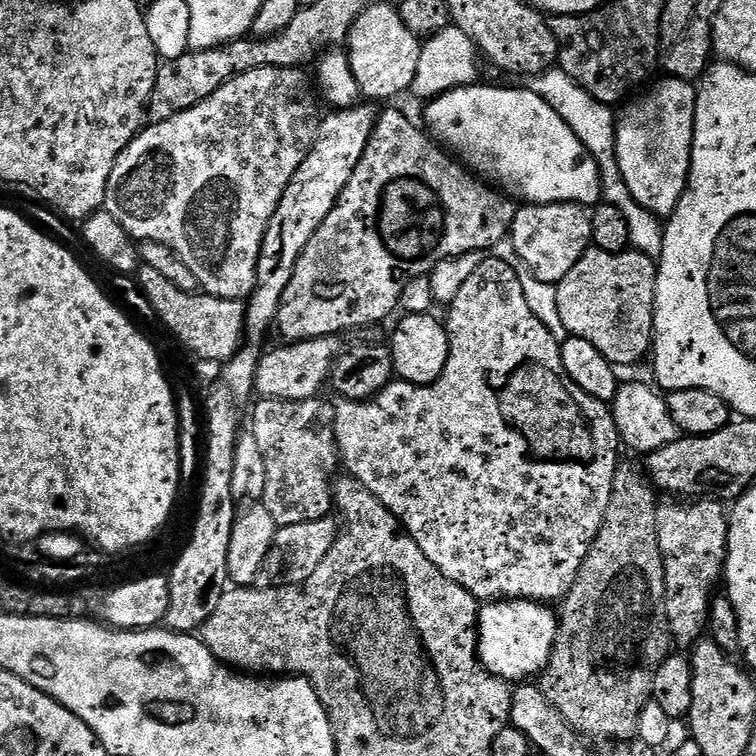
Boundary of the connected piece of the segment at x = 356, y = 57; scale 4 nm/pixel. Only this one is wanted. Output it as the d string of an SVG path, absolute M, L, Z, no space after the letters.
M372 3L354 22L346 41L346 55L360 87L361 97L381 102L407 93L414 82L414 74L418 74L421 45L421 37L407 28L395 3Z

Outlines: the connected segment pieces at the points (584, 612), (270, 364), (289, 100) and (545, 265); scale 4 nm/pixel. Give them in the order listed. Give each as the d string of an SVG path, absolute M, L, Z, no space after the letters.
M624 463L617 467L606 518L578 570L574 586L562 601L564 609L558 612L554 650L538 677L538 687L546 702L558 710L572 729L596 742L628 742L637 735L639 716L652 698L654 674L658 674L658 666L670 654L664 563L656 529L656 496L657 489L641 469L639 472L634 465Z
M323 336L317 340L281 343L281 348L265 351L256 371L257 397L266 400L310 400L321 395L320 387L329 383L332 363L342 351L340 336Z
M259 68L258 70L250 70L246 74L242 74L230 82L226 82L226 86L214 90L214 94L210 94L210 98L198 102L198 106L190 106L190 110L182 110L182 114L174 114L174 118L166 118L166 122L158 122L157 124L149 123L147 127L141 130L141 132L132 139L130 146L126 146L126 150L122 150L118 162L114 162L114 170L110 174L110 182L106 186L103 211L114 214L116 221L132 235L133 240L137 242L153 240L154 242L162 242L162 246L170 246L170 250L174 250L174 254L178 254L178 258L182 258L182 262L186 262L186 266L190 266L190 270L194 270L194 278L198 278L200 288L203 289L207 295L238 301L243 301L245 298L251 296L254 286L256 285L256 267L260 261L262 238L266 234L266 226L270 222L270 218L274 218L274 210L278 210L278 202L282 202L282 194L286 190L286 186L290 186L290 178L294 178L298 166L302 166L302 162L306 158L306 154L310 150L310 146L316 137L318 115L316 116L316 100L312 97L312 88L314 92L314 84L311 79L308 81L307 78L303 76L304 74L305 73L298 68Z
M529 204L517 207L510 239L512 248L530 266L534 278L547 284L558 285L574 266L578 258L592 244L591 215L578 204Z

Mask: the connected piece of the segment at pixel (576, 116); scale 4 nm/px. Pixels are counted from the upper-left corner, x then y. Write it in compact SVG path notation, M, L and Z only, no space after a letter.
M558 66L531 77L530 88L560 115L562 122L566 122L566 126L570 126L574 134L578 134L582 146L586 146L594 162L598 162L603 199L609 204L618 206L618 210L622 210L622 215L626 217L626 222L630 222L631 247L647 256L660 257L664 245L664 224L661 217L650 214L650 210L638 206L638 202L632 197L622 178L622 170L618 166L616 157L616 116L613 109L586 94L586 90L582 90L582 86L578 86L574 78L567 76Z

